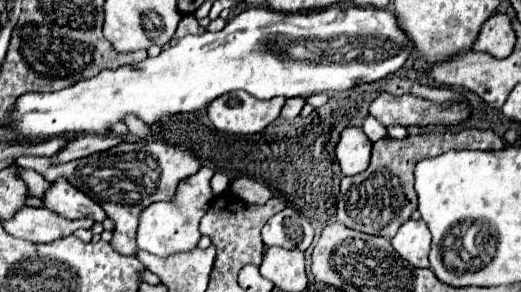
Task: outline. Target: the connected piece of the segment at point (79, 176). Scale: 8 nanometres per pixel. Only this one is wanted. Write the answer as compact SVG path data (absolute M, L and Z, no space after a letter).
M136 139L122 141L120 145L108 151L100 151L84 159L76 159L62 165L50 165L46 157L22 157L16 163L24 169L38 171L48 183L54 183L56 179L64 177L76 189L84 191L84 195L100 203L106 215L114 221L110 245L114 251L122 255L138 253L138 245L134 239L134 231L138 225L138 211L142 211L142 207L148 207L150 203L170 199L170 195L174 195L176 191L178 181L186 179L190 173L194 175L194 171L198 171L200 167L196 157L192 157L184 149L170 147L160 141L136 141Z

